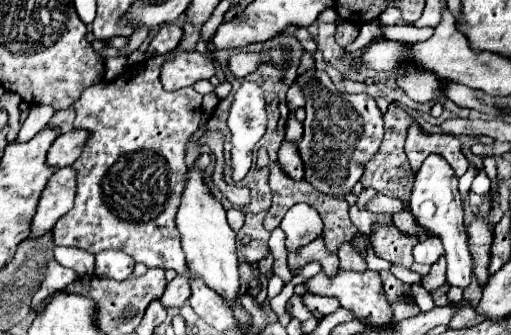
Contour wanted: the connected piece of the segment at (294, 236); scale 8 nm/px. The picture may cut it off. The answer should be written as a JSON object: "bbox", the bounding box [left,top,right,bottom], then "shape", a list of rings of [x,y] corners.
{"bbox":[280,204,322,252],"shape":[[[296,204],[286,212],[280,228],[286,232],[288,252],[298,252],[302,246],[310,244],[316,236],[322,234],[322,220],[314,208]]]}

